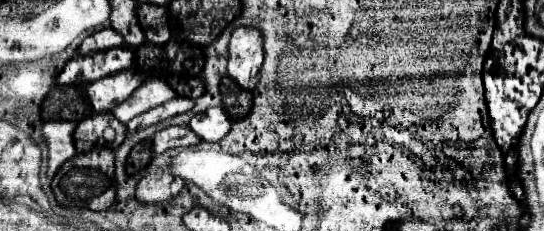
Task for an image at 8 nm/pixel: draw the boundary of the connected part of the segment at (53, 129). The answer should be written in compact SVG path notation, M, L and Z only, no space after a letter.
M46 122L42 128L42 136L48 146L48 178L52 180L58 168L74 158L76 148L74 148L74 132L76 124L72 122Z

